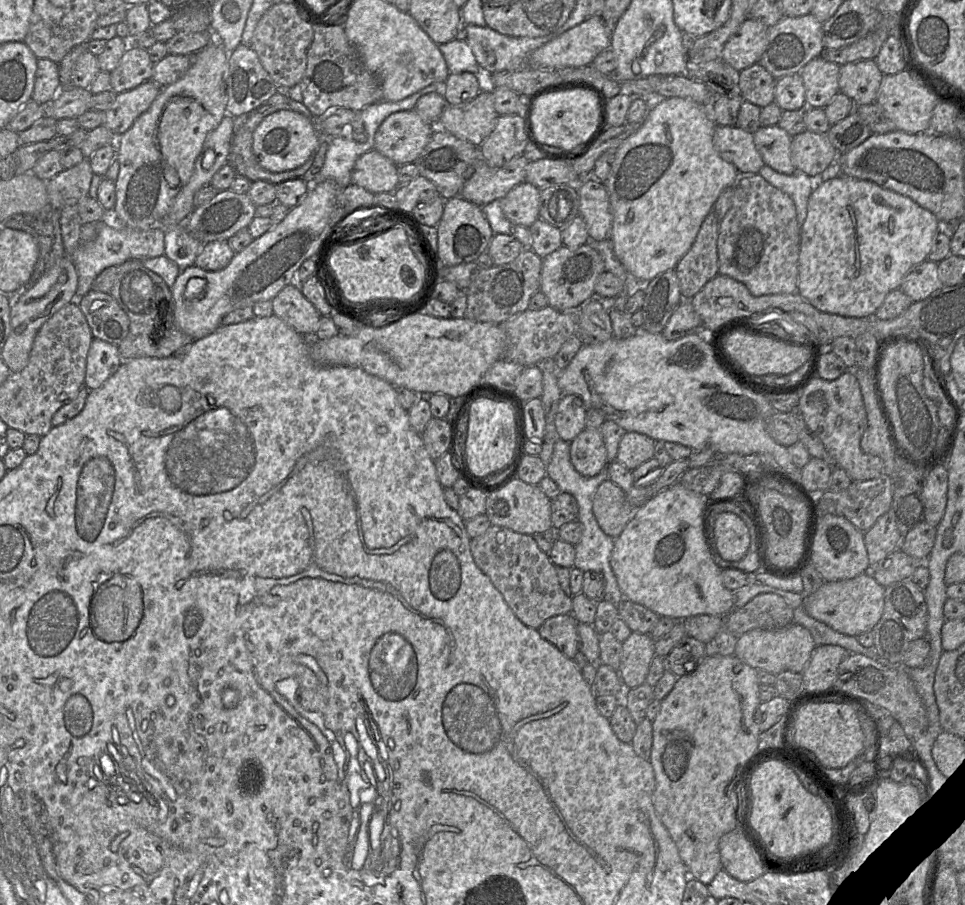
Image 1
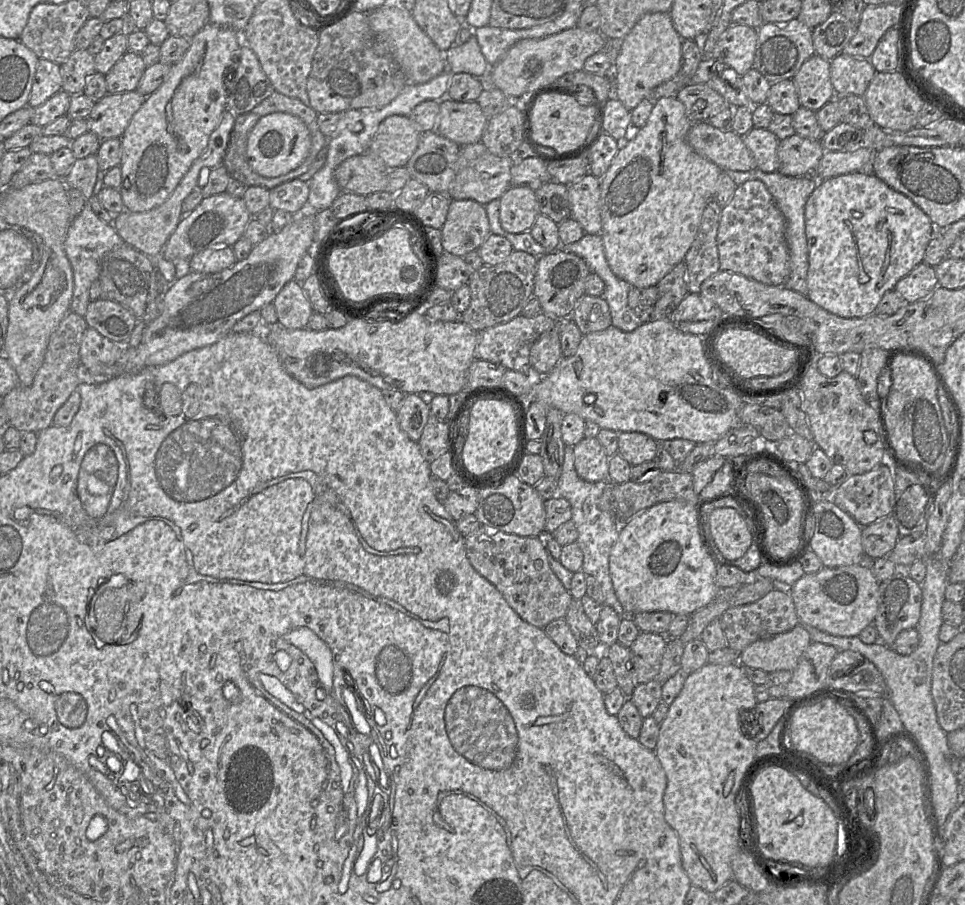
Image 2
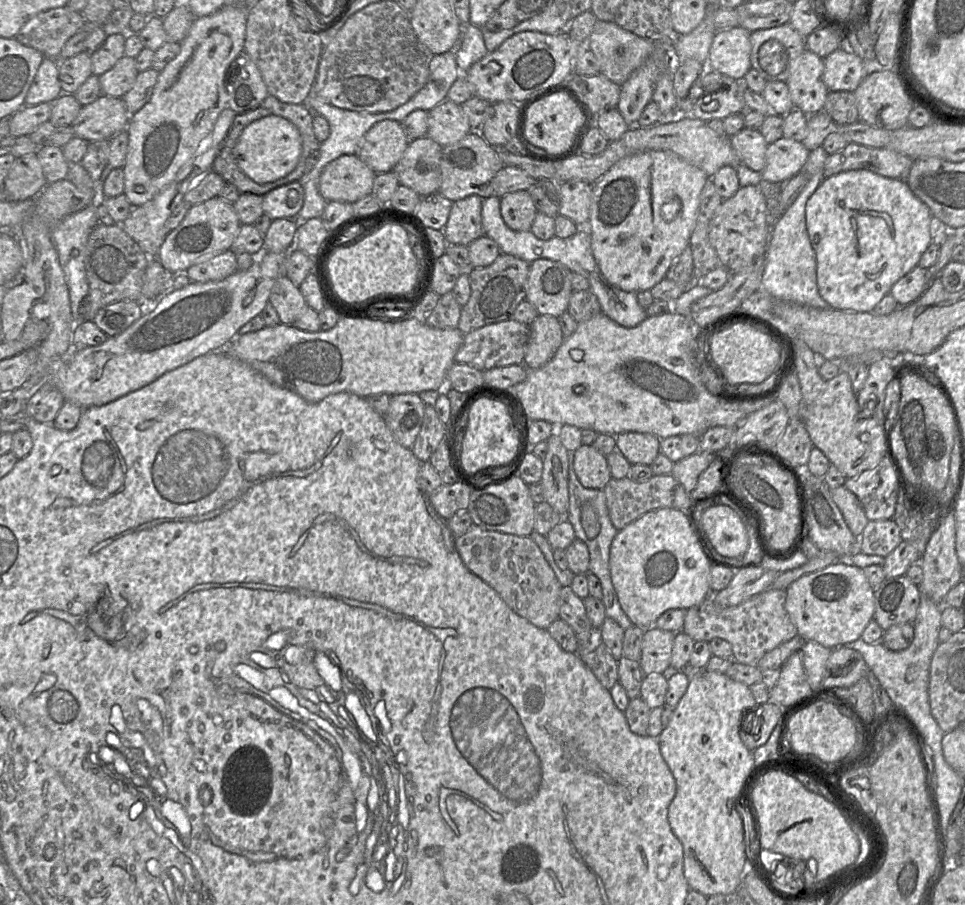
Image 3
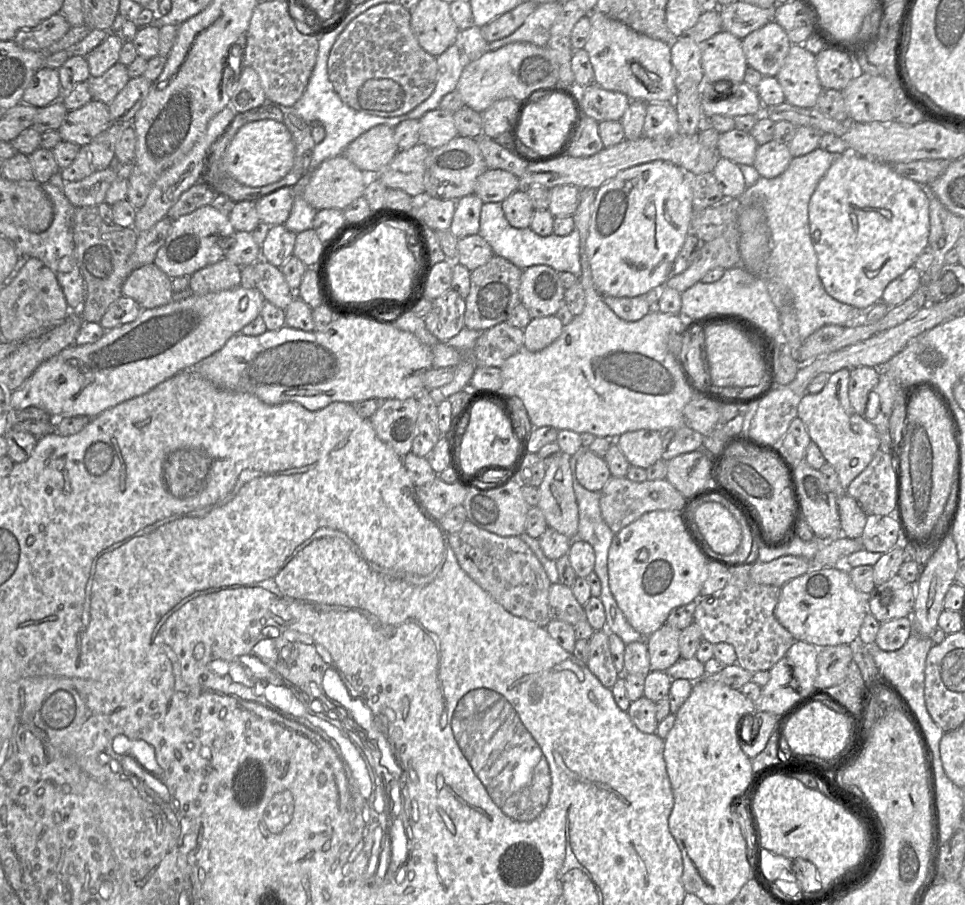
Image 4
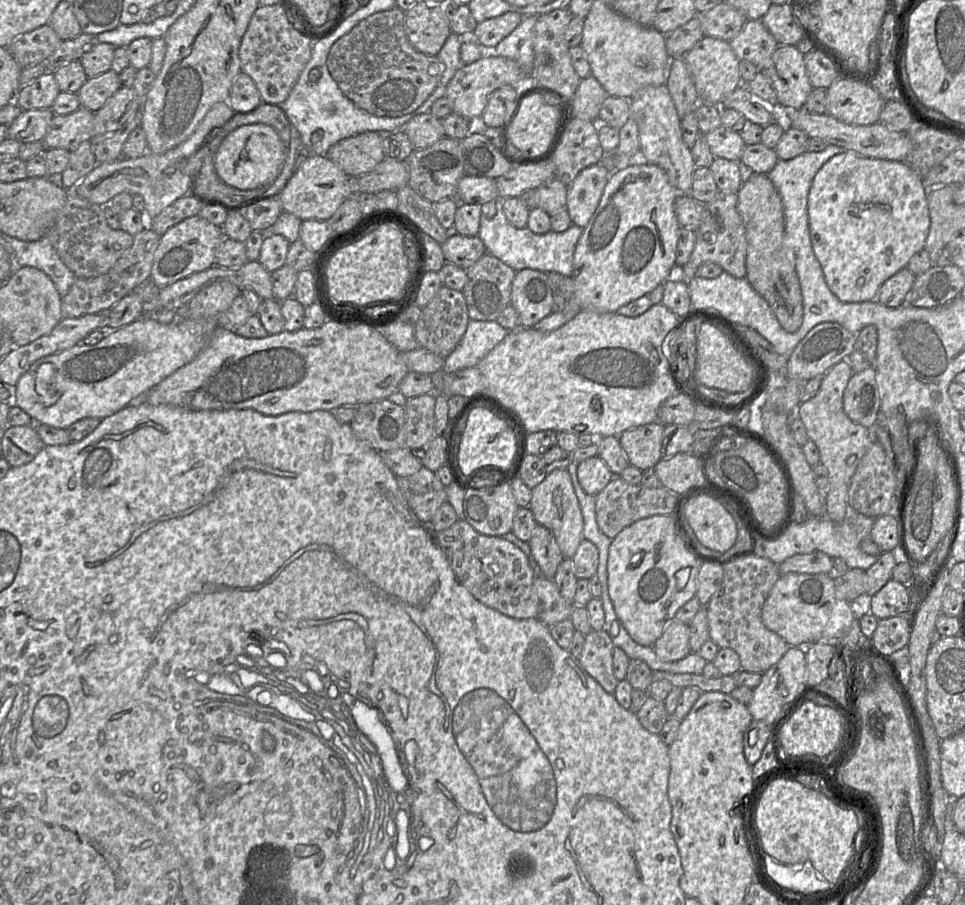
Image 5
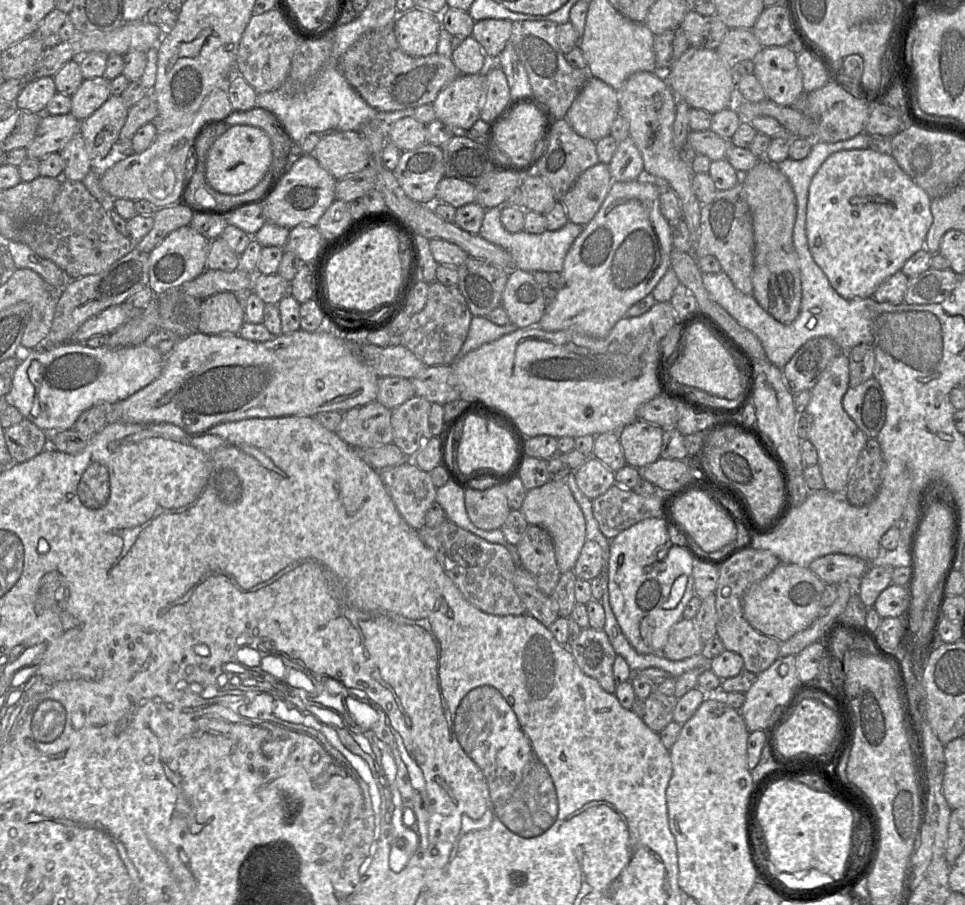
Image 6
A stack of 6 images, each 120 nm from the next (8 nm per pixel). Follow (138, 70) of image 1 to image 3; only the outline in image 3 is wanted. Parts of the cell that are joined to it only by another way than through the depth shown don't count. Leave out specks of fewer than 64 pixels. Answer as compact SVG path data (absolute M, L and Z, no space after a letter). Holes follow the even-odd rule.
M123 56L113 68L99 76L102 95L122 98L133 87L138 74L135 58Z

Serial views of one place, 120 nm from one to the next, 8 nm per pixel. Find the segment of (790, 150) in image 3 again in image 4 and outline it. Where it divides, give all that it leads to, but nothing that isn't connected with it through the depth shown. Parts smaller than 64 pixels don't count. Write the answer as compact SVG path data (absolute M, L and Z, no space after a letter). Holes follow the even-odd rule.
M772 140L758 146L753 166L761 177L772 179L787 169L792 158L787 144Z

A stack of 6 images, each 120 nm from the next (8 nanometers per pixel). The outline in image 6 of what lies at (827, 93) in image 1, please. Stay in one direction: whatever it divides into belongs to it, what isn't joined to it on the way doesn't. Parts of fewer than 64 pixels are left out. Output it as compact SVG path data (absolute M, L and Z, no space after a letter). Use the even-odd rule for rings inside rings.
M770 46L754 57L754 75L760 82L766 99L781 106L791 106L804 92L797 54L786 46Z

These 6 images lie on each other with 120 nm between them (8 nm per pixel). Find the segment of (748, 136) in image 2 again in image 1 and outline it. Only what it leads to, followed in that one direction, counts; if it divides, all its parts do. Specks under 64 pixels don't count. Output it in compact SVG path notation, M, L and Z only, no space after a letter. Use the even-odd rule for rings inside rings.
M778 125L761 126L753 138L765 165L786 175L796 172L791 159L792 136L784 129Z

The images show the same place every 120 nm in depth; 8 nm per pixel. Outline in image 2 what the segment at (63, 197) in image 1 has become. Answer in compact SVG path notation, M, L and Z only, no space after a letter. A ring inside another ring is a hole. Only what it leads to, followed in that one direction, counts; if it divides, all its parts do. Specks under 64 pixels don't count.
M96 154L76 159L66 176L62 179L67 188L76 188L86 199L93 195L99 171Z

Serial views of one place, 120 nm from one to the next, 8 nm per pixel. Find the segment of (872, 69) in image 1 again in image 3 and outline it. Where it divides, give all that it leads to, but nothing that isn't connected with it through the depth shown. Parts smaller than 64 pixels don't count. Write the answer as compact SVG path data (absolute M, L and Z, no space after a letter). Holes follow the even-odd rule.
M846 46L824 58L823 82L829 91L854 92L865 77L865 61Z

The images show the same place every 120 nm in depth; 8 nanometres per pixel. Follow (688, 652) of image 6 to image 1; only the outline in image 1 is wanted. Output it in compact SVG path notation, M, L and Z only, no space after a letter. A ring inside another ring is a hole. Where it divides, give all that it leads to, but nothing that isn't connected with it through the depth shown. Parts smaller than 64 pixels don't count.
M632 632L622 642L621 663L618 674L626 689L645 683L650 663L655 656L655 640L647 633Z

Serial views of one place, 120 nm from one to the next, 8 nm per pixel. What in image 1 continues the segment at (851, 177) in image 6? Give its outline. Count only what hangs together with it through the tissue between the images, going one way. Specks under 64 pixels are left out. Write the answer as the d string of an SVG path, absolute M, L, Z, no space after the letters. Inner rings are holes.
M837 168L832 170L832 174L825 181L822 181L821 175L813 176L813 182L814 191L808 199L807 216L801 227L797 293L821 312L855 318L875 316L876 310L882 305L888 293L899 289L904 277L910 270L928 259L933 240L942 229L942 223L932 212L918 205L911 198L884 189L872 181L841 175Z

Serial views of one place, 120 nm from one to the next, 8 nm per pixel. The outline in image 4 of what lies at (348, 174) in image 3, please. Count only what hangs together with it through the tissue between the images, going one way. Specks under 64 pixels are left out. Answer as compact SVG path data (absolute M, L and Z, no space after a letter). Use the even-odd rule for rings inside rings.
M344 155L325 160L306 185L303 198L315 210L345 209L363 196L369 175Z

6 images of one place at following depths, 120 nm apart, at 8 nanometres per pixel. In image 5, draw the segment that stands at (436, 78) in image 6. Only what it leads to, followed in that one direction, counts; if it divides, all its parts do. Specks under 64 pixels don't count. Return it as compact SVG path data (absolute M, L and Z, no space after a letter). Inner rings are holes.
M395 6L390 10L376 12L369 17L361 20L350 32L339 38L331 47L327 57L328 70L333 79L338 84L343 94L350 99L359 108L368 113L380 117L399 117L416 110L435 90L444 70L445 65L437 58L437 56L424 54L413 47L410 43L405 31L405 11Z

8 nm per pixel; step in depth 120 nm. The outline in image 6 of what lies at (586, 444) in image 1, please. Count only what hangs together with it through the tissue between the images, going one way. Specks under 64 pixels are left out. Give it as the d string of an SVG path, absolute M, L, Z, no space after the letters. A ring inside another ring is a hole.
M592 455L574 472L578 487L590 499L604 494L616 484L615 472Z

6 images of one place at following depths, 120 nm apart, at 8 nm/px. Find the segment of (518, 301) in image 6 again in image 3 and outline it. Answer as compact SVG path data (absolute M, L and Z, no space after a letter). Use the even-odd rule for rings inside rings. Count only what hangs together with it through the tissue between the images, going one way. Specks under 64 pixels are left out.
M538 259L530 264L526 300L540 315L559 317L568 311L572 288L572 271L550 259Z

